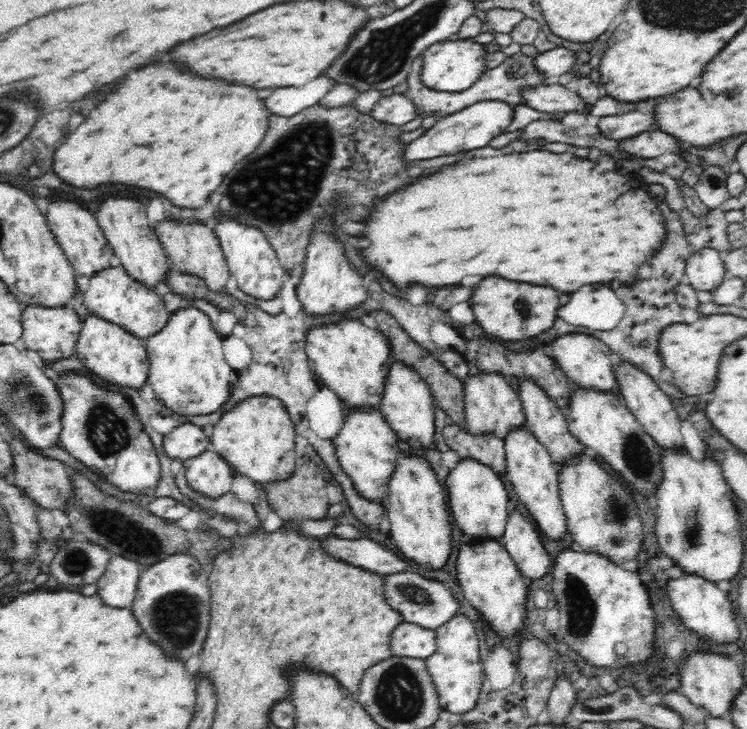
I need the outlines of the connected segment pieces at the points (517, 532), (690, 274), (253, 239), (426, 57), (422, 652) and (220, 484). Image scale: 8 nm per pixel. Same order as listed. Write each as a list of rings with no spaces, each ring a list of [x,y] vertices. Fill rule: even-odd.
[[[514,510],[507,518],[504,541],[508,553],[516,561],[519,572],[528,582],[542,578],[550,570],[550,556],[542,546],[540,532],[532,520],[526,520],[522,512]]]
[[[702,248],[686,260],[685,281],[698,291],[716,291],[725,278],[726,267],[719,250]]]
[[[226,215],[214,224],[215,234],[224,251],[229,273],[234,275],[235,282],[246,293],[257,300],[270,300],[279,295],[284,278],[284,267],[278,261],[276,251],[266,239],[266,235],[256,227],[240,223],[238,219]]]
[[[459,39],[458,42],[446,40],[446,42],[432,44],[422,52],[420,79],[430,89],[440,92],[466,91],[488,69],[486,68],[486,56],[488,56],[488,50],[484,48],[484,44],[472,42],[472,39]]]
[[[404,621],[391,636],[394,656],[427,659],[436,652],[436,631]]]
[[[209,448],[185,464],[186,481],[200,495],[218,498],[231,492],[234,467],[216,451]]]

